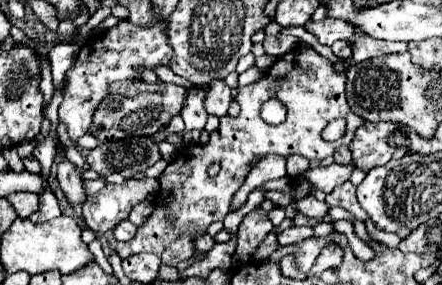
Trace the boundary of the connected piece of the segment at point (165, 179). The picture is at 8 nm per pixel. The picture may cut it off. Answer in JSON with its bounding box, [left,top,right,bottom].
[119,45,365,259]

